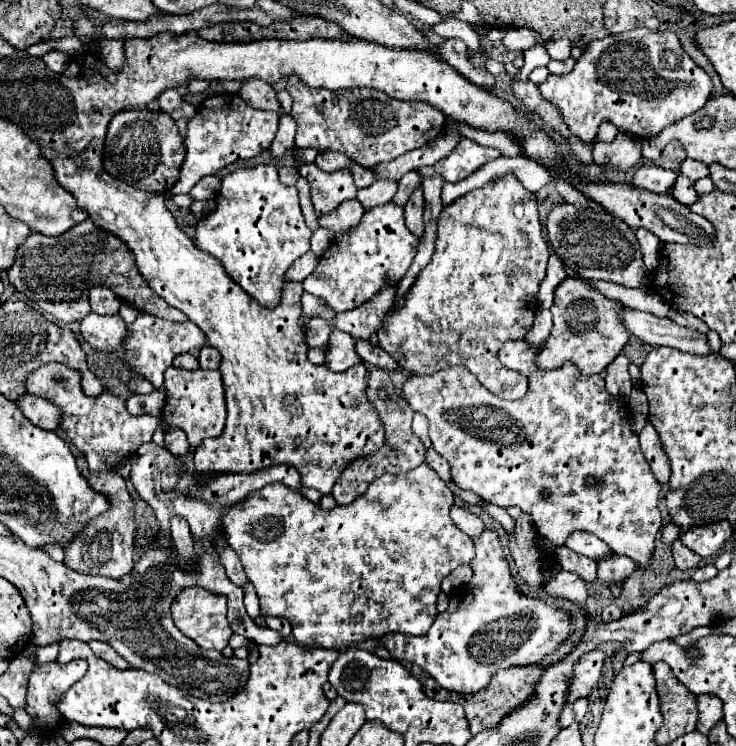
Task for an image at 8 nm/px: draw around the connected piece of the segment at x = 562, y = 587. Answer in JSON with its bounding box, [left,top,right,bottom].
[544,570,588,608]

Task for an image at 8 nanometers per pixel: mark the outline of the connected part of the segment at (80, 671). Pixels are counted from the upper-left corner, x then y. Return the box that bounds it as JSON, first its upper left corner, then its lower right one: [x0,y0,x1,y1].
[26,660,88,722]

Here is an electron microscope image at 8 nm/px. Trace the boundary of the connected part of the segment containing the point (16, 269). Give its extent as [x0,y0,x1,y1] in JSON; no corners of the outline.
[8,218,186,322]

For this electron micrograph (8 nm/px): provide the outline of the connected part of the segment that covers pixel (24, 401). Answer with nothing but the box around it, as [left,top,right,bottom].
[16,394,60,430]

